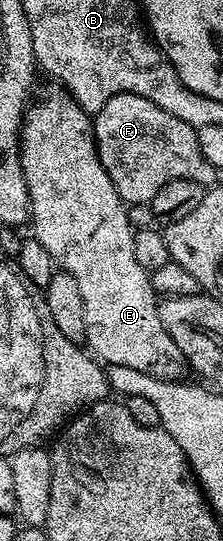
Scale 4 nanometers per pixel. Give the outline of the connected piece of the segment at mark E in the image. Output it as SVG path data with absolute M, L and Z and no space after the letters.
M67 91L59 92L50 94L45 101L33 100L20 122L20 158L30 202L31 236L49 252L63 272L74 275L78 282L86 310L84 339L101 362L107 366L146 371L164 380L179 380L188 364L162 323L151 276L138 267L138 259L134 259L134 230L128 222L128 209L110 175L106 175L106 167L102 167L102 159L96 150L93 118Z

